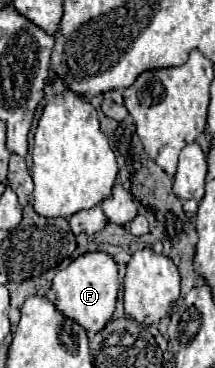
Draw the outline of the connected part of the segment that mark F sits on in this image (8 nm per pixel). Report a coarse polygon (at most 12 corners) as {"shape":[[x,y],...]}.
{"shape":[[90,251],[58,271],[56,307],[90,335],[118,297],[118,265]]}

